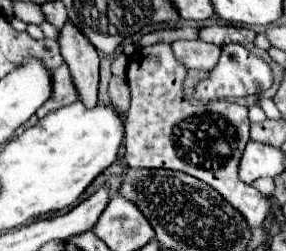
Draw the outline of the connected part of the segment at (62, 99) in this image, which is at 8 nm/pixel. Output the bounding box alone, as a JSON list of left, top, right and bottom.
[37,63,79,117]

